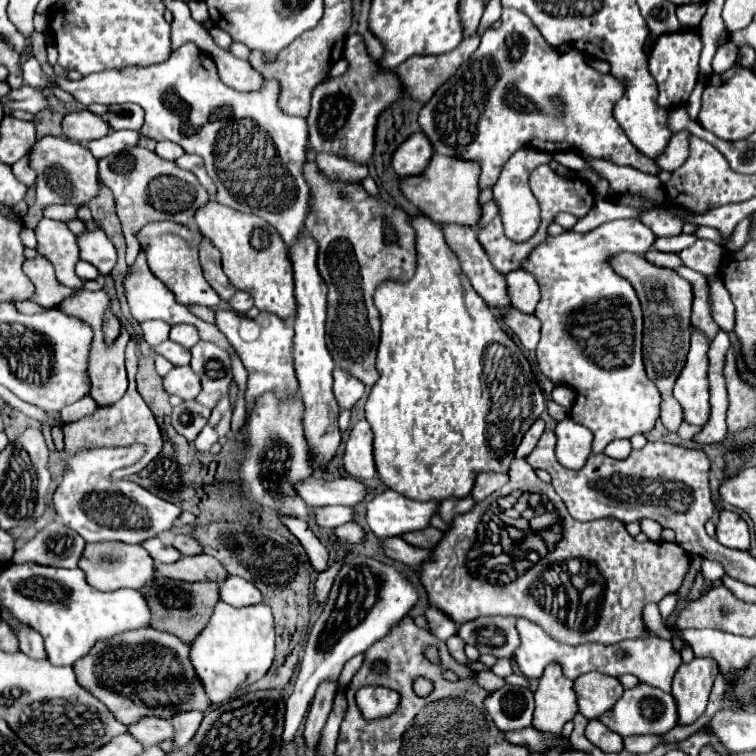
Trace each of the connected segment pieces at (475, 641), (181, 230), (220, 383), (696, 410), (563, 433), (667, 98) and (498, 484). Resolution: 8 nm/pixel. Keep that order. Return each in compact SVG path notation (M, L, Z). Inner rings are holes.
M488 616L466 622L458 628L458 636L466 644L478 648L480 654L492 654L496 658L510 658L520 644L516 632L516 618L504 616Z
M152 222L144 226L138 234L140 244L148 240L148 266L156 278L160 278L176 296L176 302L190 306L200 304L208 308L216 308L220 296L212 290L212 286L204 280L202 268L198 262L198 238L200 232L192 232L190 228L176 224L176 222Z
M200 340L190 352L190 368L196 372L202 384L202 392L196 396L196 402L208 410L214 410L216 402L220 402L220 398L228 392L228 384L232 380L230 356L222 348L204 340Z
M692 332L692 346L688 352L688 360L674 386L674 396L684 408L684 420L698 426L704 426L710 416L706 352L708 352L708 340L700 332Z
M566 418L556 424L556 458L562 466L578 470L584 466L586 458L592 454L592 432L580 424L576 424L572 418Z
M694 29L664 34L654 42L654 50L650 54L650 74L658 82L658 90L660 90L658 106L660 108L668 110L668 108L676 108L676 106L688 102L688 98L696 86L698 74L700 74L698 60L700 60L702 46L704 44Z
M482 472L476 476L476 484L472 488L472 498L476 502L482 502L486 496L496 492L508 482L508 474L492 474L492 472Z

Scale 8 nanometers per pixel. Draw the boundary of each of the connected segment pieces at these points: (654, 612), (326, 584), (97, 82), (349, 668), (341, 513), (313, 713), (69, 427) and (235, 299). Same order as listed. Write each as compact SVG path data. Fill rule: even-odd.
M647 604L644 607L643 618L651 633L663 639L672 639L672 634L670 634L670 631L665 627L657 604Z
M334 564L332 568L328 568L324 574L320 574L316 578L316 584L314 584L314 600L316 604L324 604L326 598L328 598L328 592L332 588L332 582L334 582L334 576L338 574L340 570L340 564Z
M184 44L184 46L180 46L180 48L176 50L176 54L172 54L172 56L170 56L166 62L162 62L162 64L154 64L154 66L128 66L128 68L124 68L124 70L108 70L108 72L104 70L104 72L90 74L90 76L84 76L84 78L76 81L58 78L56 84L58 84L62 90L72 94L76 100L80 100L84 106L92 104L92 102L106 104L106 106L108 106L108 104L134 102L134 104L142 106L144 112L146 112L146 120L144 120L144 126L142 126L142 132L140 132L140 134L146 136L146 138L152 138L152 140L156 140L156 142L160 142L160 140L176 142L176 144L180 144L180 146L184 148L184 152L202 156L202 158L204 158L204 164L206 164L206 172L208 172L208 176L214 180L214 184L216 184L216 188L218 188L216 200L218 200L220 204L230 206L230 208L240 210L240 212L246 212L246 214L256 214L256 216L264 218L270 226L276 228L276 232L282 236L282 240L284 240L288 246L290 246L292 240L304 230L304 218L306 218L306 214L308 214L308 208L310 208L310 206L308 206L308 194L310 194L310 190L308 190L306 180L302 178L302 164L304 164L304 160L306 160L306 150L308 150L308 126L306 126L306 120L304 120L304 118L282 114L282 110L278 108L278 92L280 92L280 88L278 88L278 82L276 82L276 80L270 80L270 82L266 84L266 88L262 88L260 92L238 92L238 90L232 90L232 88L228 88L228 86L220 80L218 70L216 70L216 64L212 62L212 58L208 58L208 56L206 56L202 50L198 50L194 44Z
M364 653L352 657L345 663L344 668L338 679L339 687L347 687L347 685L350 683L350 680L352 680L354 674L356 674L356 672L358 672L358 670L361 668L363 661Z
M322 506L322 508L316 508L314 512L316 524L320 528L336 528L340 524L350 522L352 516L354 512L348 506Z
M330 682L320 684L320 688L318 688L318 692L310 704L310 710L306 716L306 726L304 726L304 744L308 750L316 750L316 746L320 742L320 732L326 726L336 690L338 690L336 682L334 684L330 684Z
M130 340L128 342L128 358L126 358L126 370L128 370L128 390L126 390L126 396L112 404L112 406L104 406L104 408L96 408L94 414L82 418L82 420L76 420L76 422L70 422L64 426L64 444L66 444L66 452L76 452L76 450L82 450L82 448L94 448L94 446L134 446L134 444L142 444L146 446L146 454L130 468L124 468L122 474L116 474L116 478L124 478L124 476L130 476L134 472L139 472L146 467L146 464L150 463L152 458L156 458L156 454L162 450L162 434L158 430L158 424L150 412L150 408L146 406L146 402L142 400L142 396L138 394L136 390L136 364L138 364L138 356L136 356L136 342Z
M236 292L236 294L228 300L228 304L230 304L230 308L232 308L234 312L238 312L238 314L246 314L246 312L254 306L252 296L246 294L246 292Z

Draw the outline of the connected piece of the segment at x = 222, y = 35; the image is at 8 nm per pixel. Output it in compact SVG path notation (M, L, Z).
M212 28L210 34L212 34L212 40L214 40L222 50L230 50L232 38L230 38L226 32L222 32L222 30L218 30L218 28Z

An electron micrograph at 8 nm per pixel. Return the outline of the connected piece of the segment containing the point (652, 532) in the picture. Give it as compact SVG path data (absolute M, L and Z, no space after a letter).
M644 518L644 520L640 520L640 528L642 528L642 532L644 532L652 542L660 540L662 526L660 526L658 522L654 522L654 520L650 520L650 518Z

